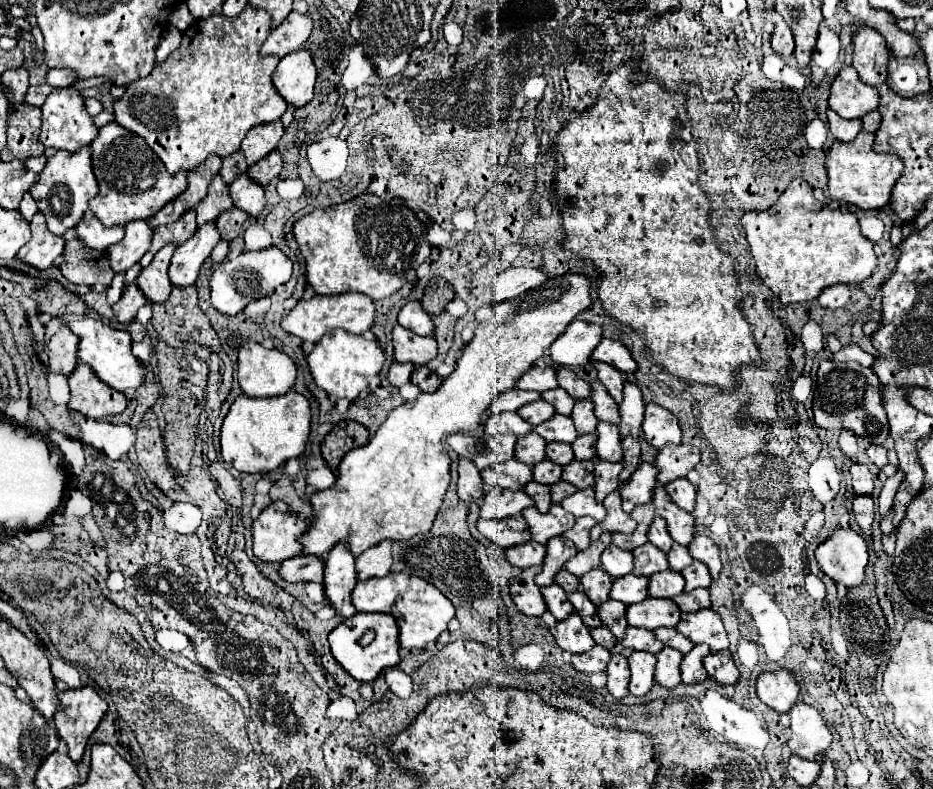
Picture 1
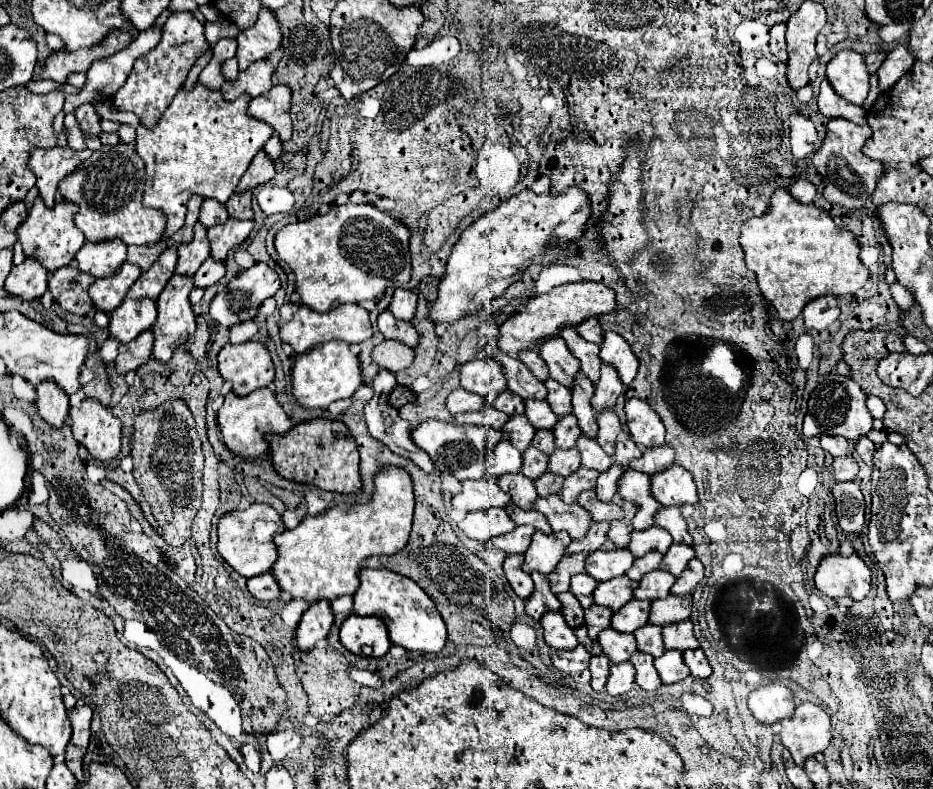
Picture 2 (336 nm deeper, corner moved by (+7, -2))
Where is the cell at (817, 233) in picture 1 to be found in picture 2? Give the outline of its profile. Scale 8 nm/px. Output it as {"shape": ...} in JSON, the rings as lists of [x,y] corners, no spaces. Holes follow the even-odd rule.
{"shape":[[[776,188],[776,192],[772,194],[770,208],[762,216],[750,218],[742,224],[740,246],[746,254],[748,270],[756,274],[762,296],[776,308],[782,320],[794,320],[802,312],[802,308],[814,298],[826,294],[834,294],[834,296],[854,294],[868,280],[868,270],[858,258],[860,248],[854,234],[850,230],[842,230],[840,226],[836,226],[830,214],[818,208],[816,204],[802,204],[794,200],[790,192],[784,188]]]}

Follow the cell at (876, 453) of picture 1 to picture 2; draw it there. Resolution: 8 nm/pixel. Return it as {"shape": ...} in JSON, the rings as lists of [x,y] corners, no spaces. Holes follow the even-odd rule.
{"shape":[[[866,436],[856,442],[856,452],[858,452],[858,456],[866,462],[866,465],[874,467],[873,456],[874,452],[876,452],[876,446],[873,442],[870,442]]]}

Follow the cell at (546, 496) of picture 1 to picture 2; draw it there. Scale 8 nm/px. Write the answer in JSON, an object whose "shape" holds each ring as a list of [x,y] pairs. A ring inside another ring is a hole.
{"shape":[[[508,474],[508,476],[500,476],[498,478],[498,486],[508,492],[512,496],[512,502],[516,506],[520,506],[522,510],[530,510],[534,500],[538,498],[536,490],[534,490],[534,482],[530,478],[526,478],[524,474]]]}

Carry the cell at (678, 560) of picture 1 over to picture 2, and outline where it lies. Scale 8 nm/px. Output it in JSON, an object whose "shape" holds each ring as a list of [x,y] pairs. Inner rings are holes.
{"shape":[[[672,544],[670,550],[666,552],[664,560],[660,562],[660,568],[674,576],[680,576],[682,570],[686,568],[686,564],[690,562],[690,558],[694,558],[694,548],[686,546],[686,544]]]}

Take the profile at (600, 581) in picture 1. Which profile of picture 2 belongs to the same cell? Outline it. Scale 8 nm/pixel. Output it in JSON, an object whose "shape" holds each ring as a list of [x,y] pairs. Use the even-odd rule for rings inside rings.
{"shape":[[[576,574],[572,576],[572,594],[578,598],[578,602],[584,606],[584,608],[590,608],[594,604],[594,598],[592,598],[592,592],[596,588],[596,580],[588,574]]]}

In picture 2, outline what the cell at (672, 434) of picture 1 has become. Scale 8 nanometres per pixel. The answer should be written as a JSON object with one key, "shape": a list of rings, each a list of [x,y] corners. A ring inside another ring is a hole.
{"shape":[[[630,398],[626,402],[626,426],[630,430],[632,440],[636,444],[642,444],[644,448],[664,444],[666,428],[658,412],[654,412],[650,404],[640,398]]]}

